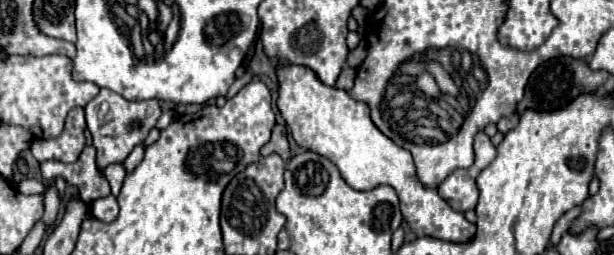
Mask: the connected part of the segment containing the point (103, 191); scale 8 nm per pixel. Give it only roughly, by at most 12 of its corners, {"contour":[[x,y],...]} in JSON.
{"contour":[[86,146],[74,164],[42,162],[42,178],[62,178],[84,204],[110,194],[96,166],[96,148]]}

